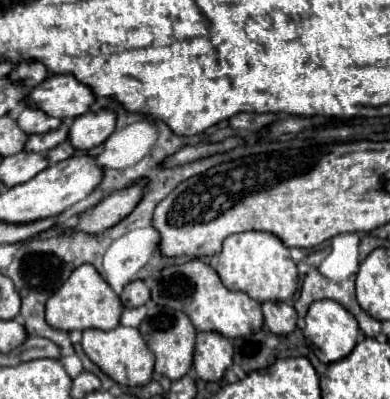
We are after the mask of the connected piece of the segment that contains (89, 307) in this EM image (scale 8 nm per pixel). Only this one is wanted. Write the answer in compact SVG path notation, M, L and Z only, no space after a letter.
M79 266L69 280L47 300L47 322L59 330L85 330L85 328L99 328L99 330L113 330L119 326L123 312L123 304L119 296L109 288L109 284L101 278L101 274L91 266Z

